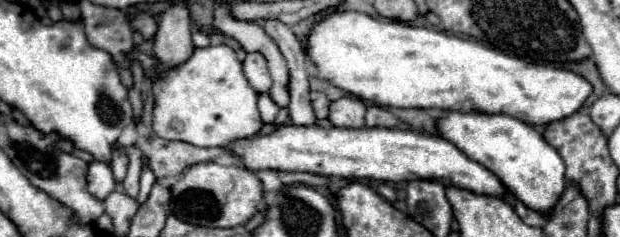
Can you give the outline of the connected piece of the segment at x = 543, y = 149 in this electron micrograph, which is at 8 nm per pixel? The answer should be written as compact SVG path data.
M447 112L443 118L437 118L437 130L471 160L497 174L505 188L525 206L537 212L551 212L559 202L565 184L565 164L559 152L549 146L533 126L505 114L481 116L481 112Z

